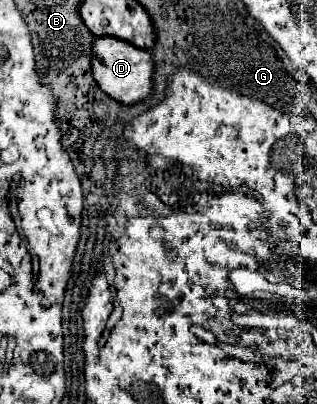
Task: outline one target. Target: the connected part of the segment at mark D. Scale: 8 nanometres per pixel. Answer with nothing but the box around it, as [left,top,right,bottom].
[92,37,156,105]

